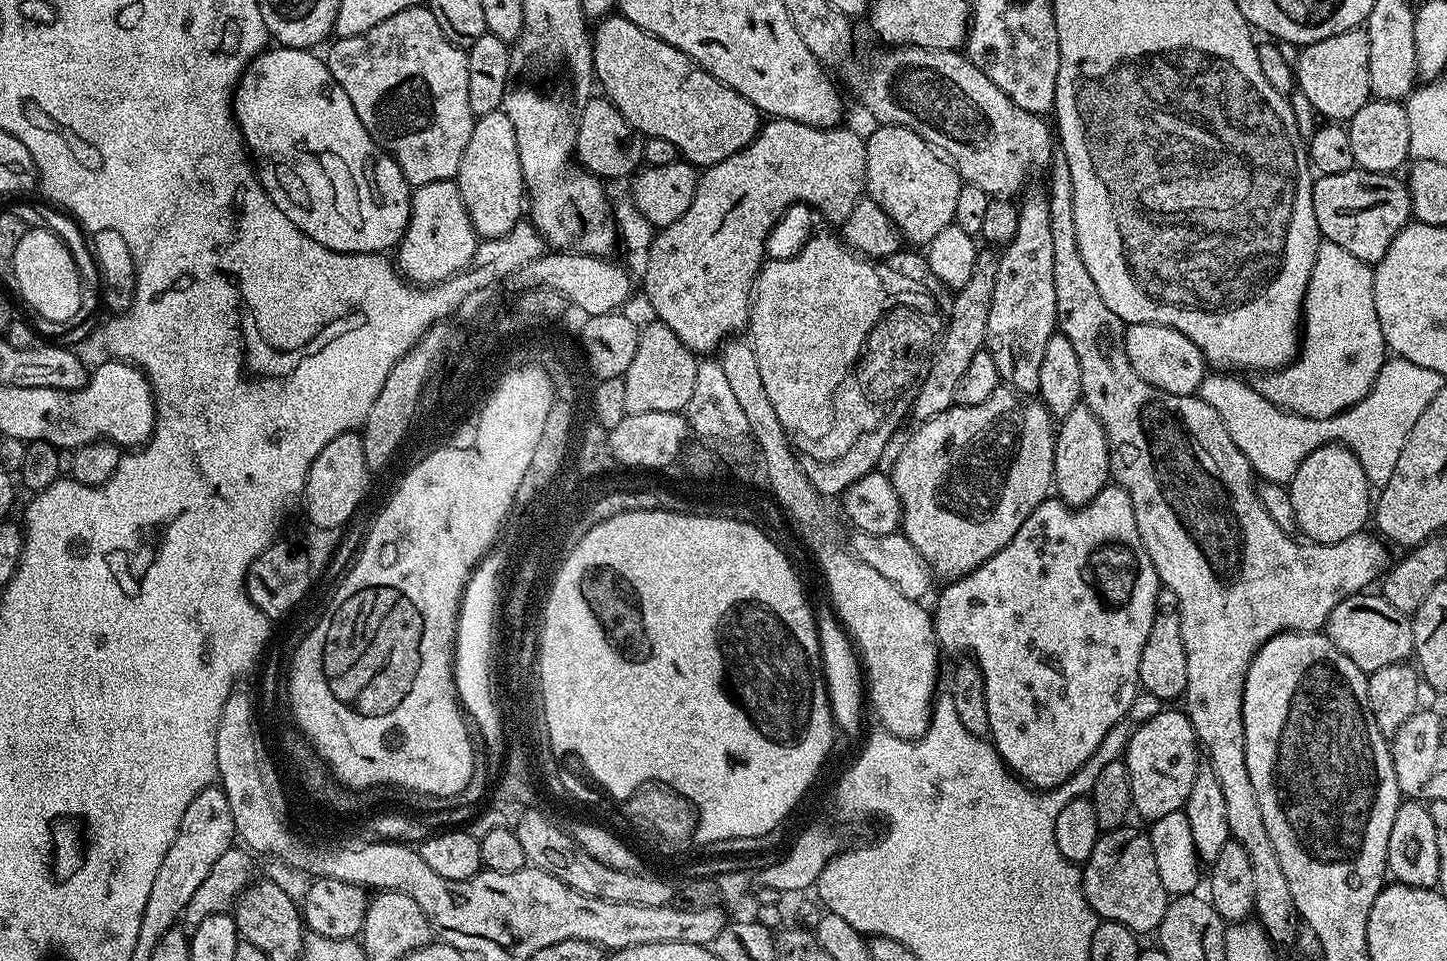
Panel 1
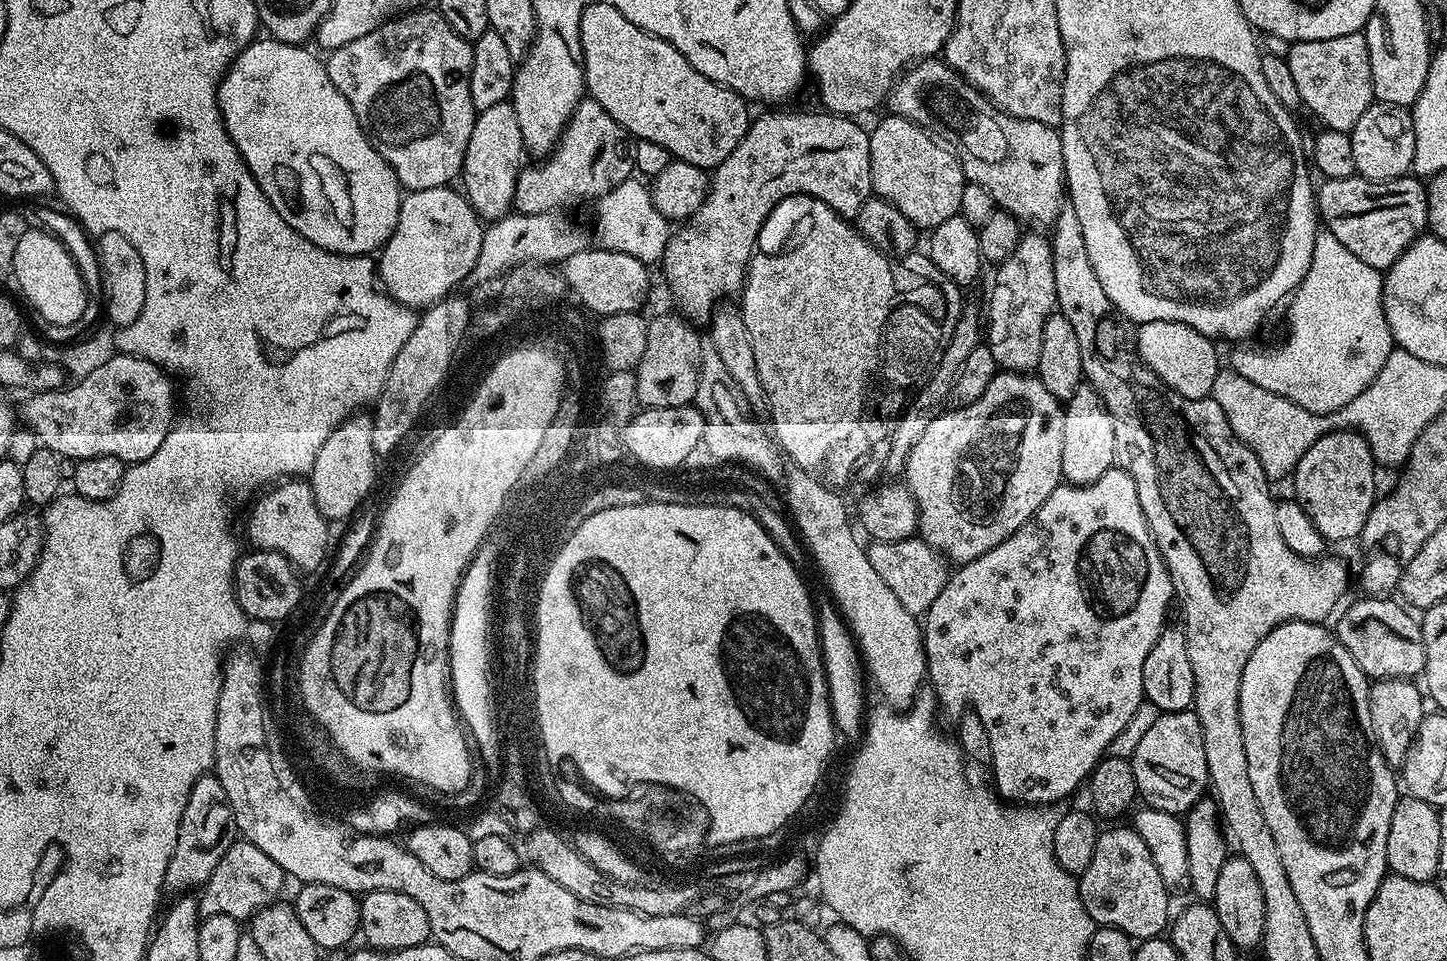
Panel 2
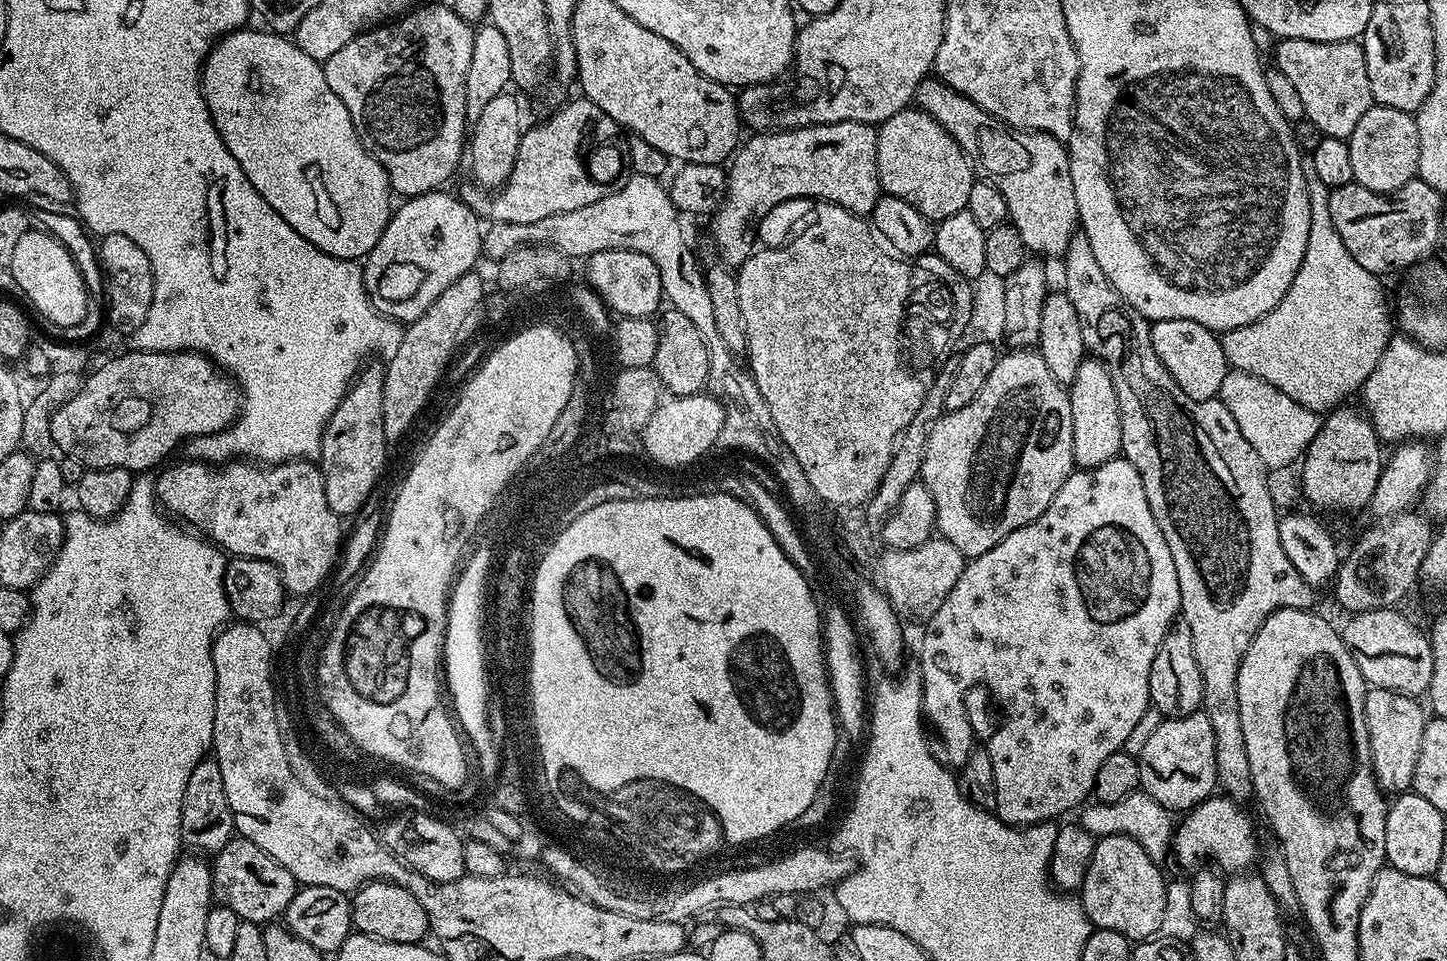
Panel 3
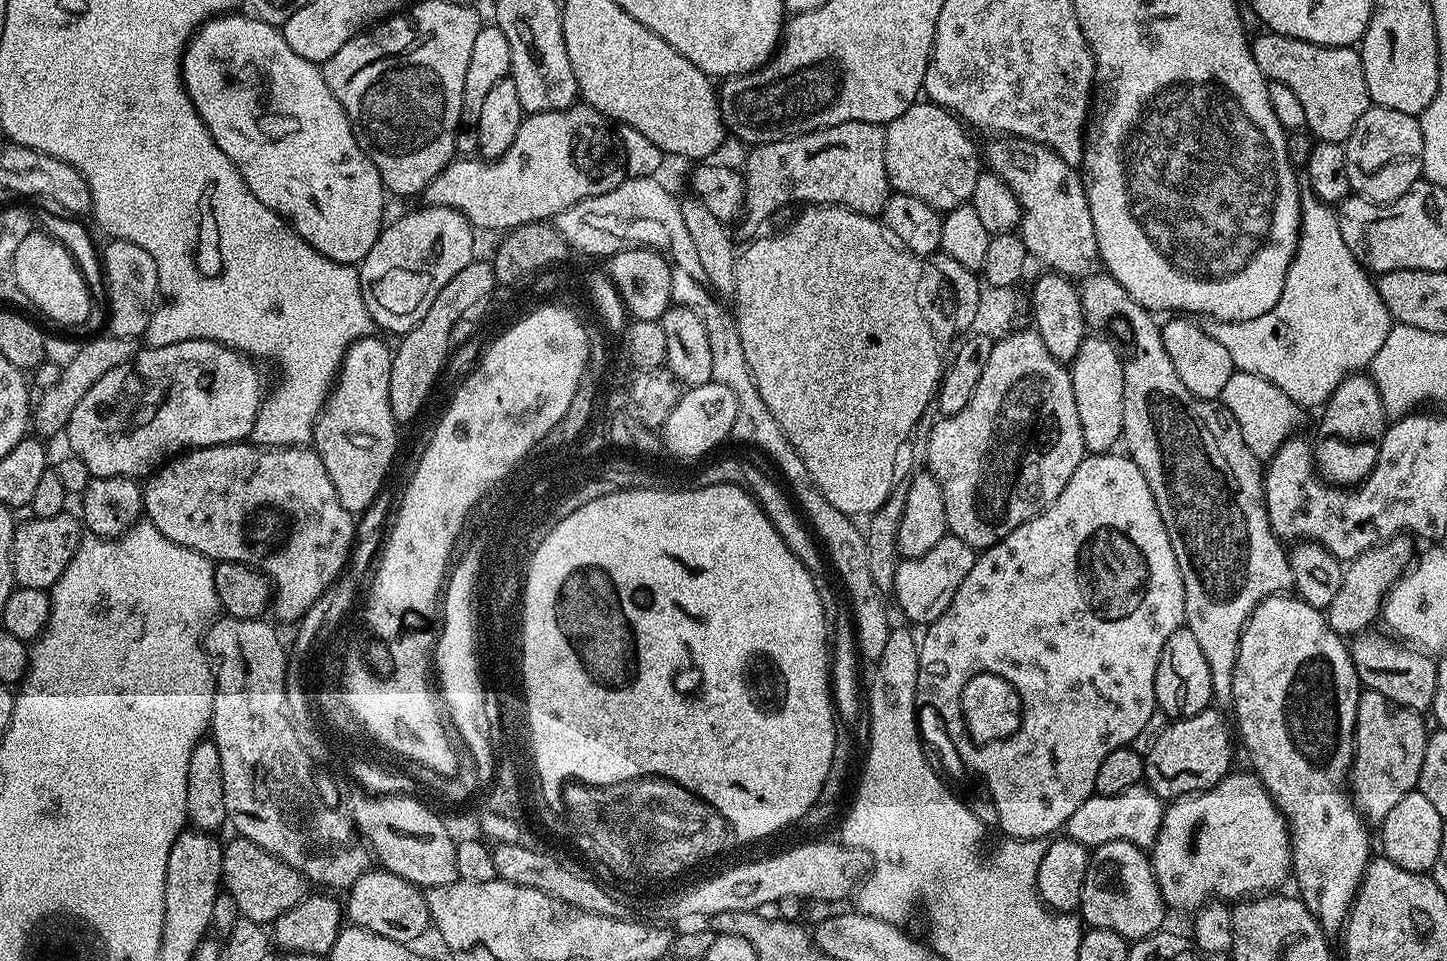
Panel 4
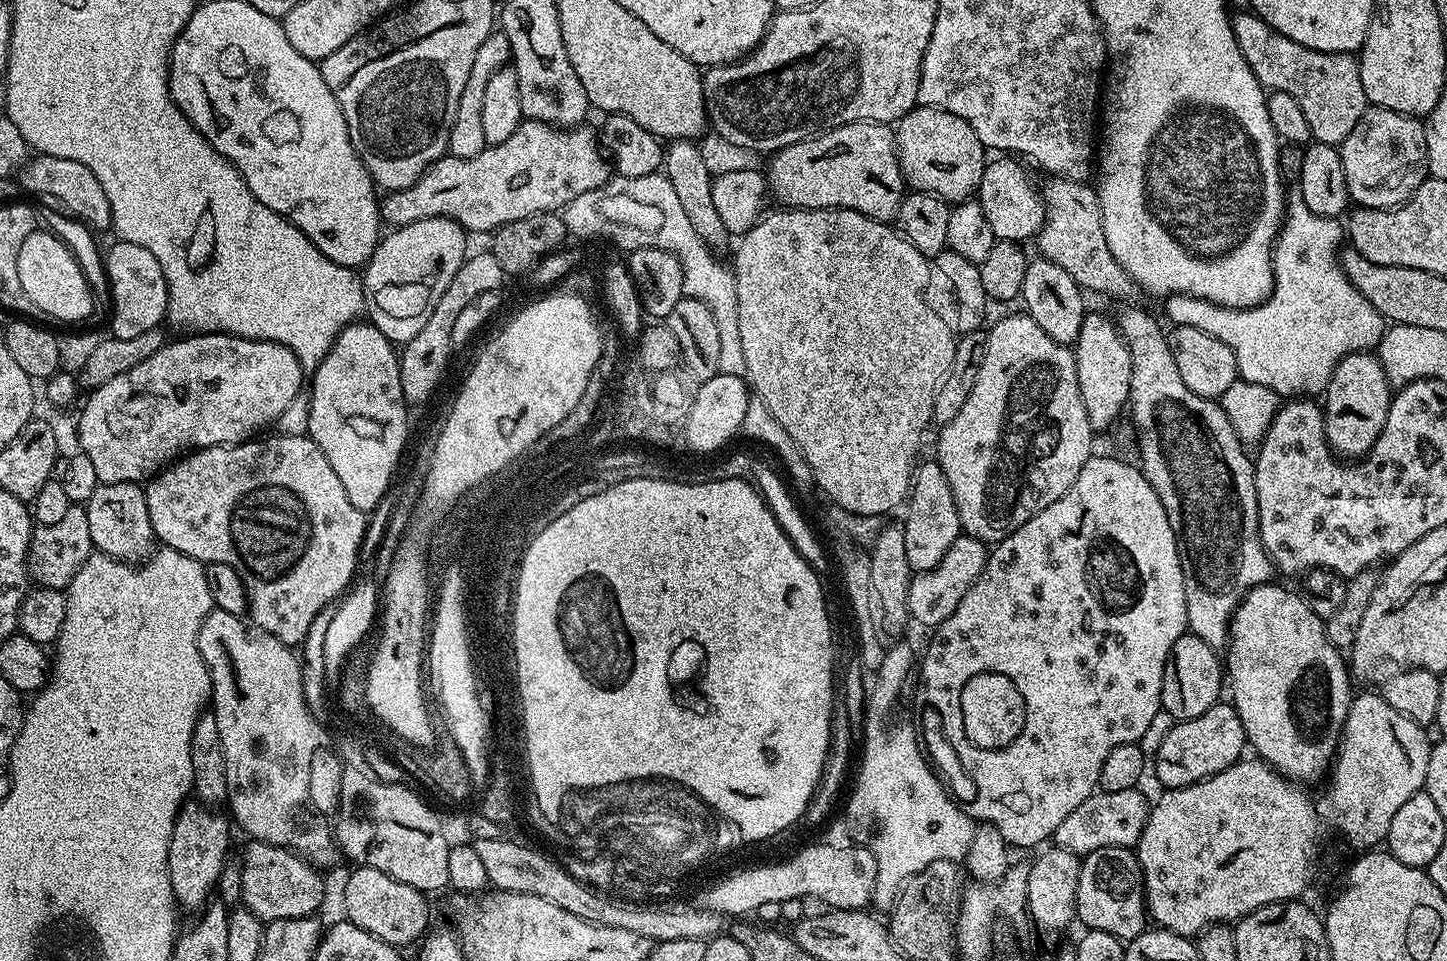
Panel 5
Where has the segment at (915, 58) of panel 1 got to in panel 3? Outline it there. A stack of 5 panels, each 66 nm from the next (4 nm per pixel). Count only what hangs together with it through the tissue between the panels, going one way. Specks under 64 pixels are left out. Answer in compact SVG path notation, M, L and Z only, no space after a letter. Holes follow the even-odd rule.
M926 78L916 91L915 103L949 132L958 142L958 146L966 154L972 164L972 171L979 179L995 184L998 194L1006 202L1008 220L1013 228L1022 234L1022 242L1029 253L1041 252L1044 256L1063 257L1068 249L1072 235L1078 231L1078 202L1074 198L1074 178L1070 178L1070 158L1065 141L1054 138L1045 132L1029 132L1019 128L1009 128L1000 123L986 110L982 110L974 102L962 94L958 94L950 86L946 86L935 78Z

